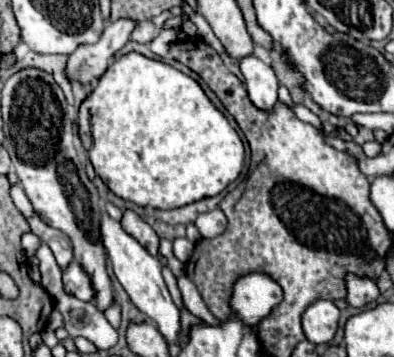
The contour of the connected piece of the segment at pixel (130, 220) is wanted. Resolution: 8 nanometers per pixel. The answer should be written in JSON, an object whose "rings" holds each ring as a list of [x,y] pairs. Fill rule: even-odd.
{"rings":[[[123,210],[123,218],[121,218],[121,226],[123,230],[133,236],[149,254],[157,256],[159,254],[159,236],[155,234],[155,230],[133,210]]]}

